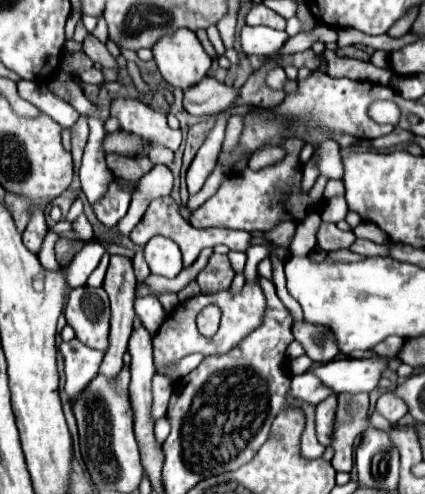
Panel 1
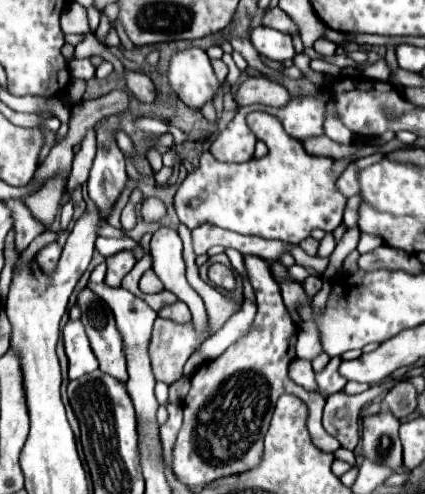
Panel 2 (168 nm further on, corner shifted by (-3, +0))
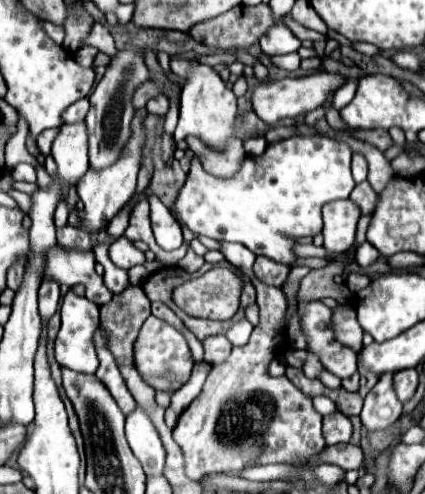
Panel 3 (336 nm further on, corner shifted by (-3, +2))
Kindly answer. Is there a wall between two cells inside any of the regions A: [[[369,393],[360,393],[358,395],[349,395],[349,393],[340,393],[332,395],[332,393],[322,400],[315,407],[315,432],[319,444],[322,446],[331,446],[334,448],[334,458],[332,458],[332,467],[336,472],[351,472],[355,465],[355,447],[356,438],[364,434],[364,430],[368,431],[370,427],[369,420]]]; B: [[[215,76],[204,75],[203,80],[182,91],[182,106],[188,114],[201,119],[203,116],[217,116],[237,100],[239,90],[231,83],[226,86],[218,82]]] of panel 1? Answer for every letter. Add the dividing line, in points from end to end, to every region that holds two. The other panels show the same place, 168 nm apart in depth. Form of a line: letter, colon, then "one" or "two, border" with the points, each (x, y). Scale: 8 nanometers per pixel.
A: two, border (337, 395), (332, 435), (329, 444)
B: one

